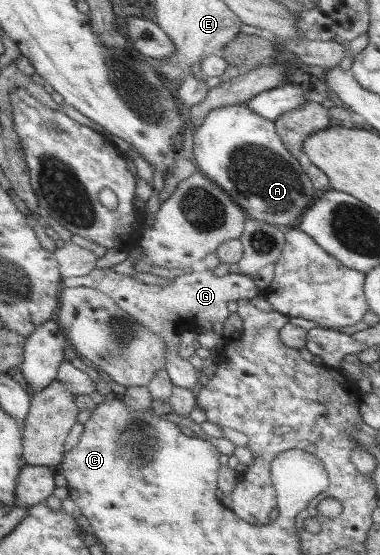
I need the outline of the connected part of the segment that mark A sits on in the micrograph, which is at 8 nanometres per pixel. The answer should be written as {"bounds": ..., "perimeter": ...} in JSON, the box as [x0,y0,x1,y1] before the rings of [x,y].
{"bounds":[194,102,315,225],"perimeter":[[[246,102],[228,105],[209,112],[194,132],[194,157],[197,171],[217,184],[238,206],[247,218],[271,225],[293,225],[315,200],[314,187],[298,158],[285,149],[276,132],[274,121],[254,114]]]}

